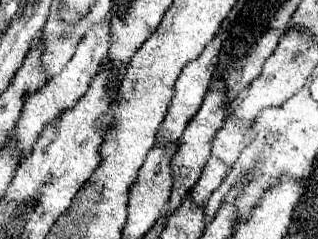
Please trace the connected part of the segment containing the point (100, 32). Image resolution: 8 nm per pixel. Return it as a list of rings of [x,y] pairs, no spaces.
[[[102,20],[100,24],[92,26],[84,38],[80,40],[80,44],[76,46],[76,52],[72,56],[72,60],[64,66],[64,70],[52,78],[48,78],[48,82],[28,98],[28,102],[24,102],[24,110],[22,116],[16,124],[16,144],[20,148],[20,154],[26,156],[32,150],[32,144],[36,142],[36,138],[40,136],[40,132],[44,130],[44,126],[48,122],[54,122],[62,110],[66,110],[68,106],[72,106],[88,88],[88,82],[92,80],[92,76],[96,74],[98,66],[102,64],[102,60],[106,58],[110,48],[110,20]]]

